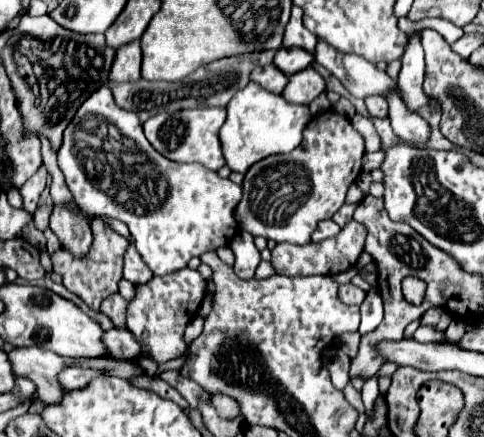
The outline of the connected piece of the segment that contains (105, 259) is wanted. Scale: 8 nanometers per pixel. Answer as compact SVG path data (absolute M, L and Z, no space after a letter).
M93 218L91 228L93 228L93 246L89 248L89 254L85 254L85 258L73 258L69 250L59 248L57 252L51 254L51 262L53 262L53 272L63 276L63 286L69 292L77 294L91 310L99 312L101 300L117 292L121 272L123 272L123 254L129 248L129 240L125 240L115 230L111 230L103 222L103 218Z

